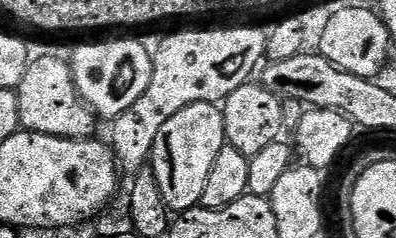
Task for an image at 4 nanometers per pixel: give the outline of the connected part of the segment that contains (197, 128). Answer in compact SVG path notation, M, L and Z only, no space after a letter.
M193 104L164 122L160 134L156 134L148 164L154 169L160 194L164 194L164 202L171 213L181 214L201 205L208 173L216 163L216 154L220 154L226 144L224 118L218 104Z

